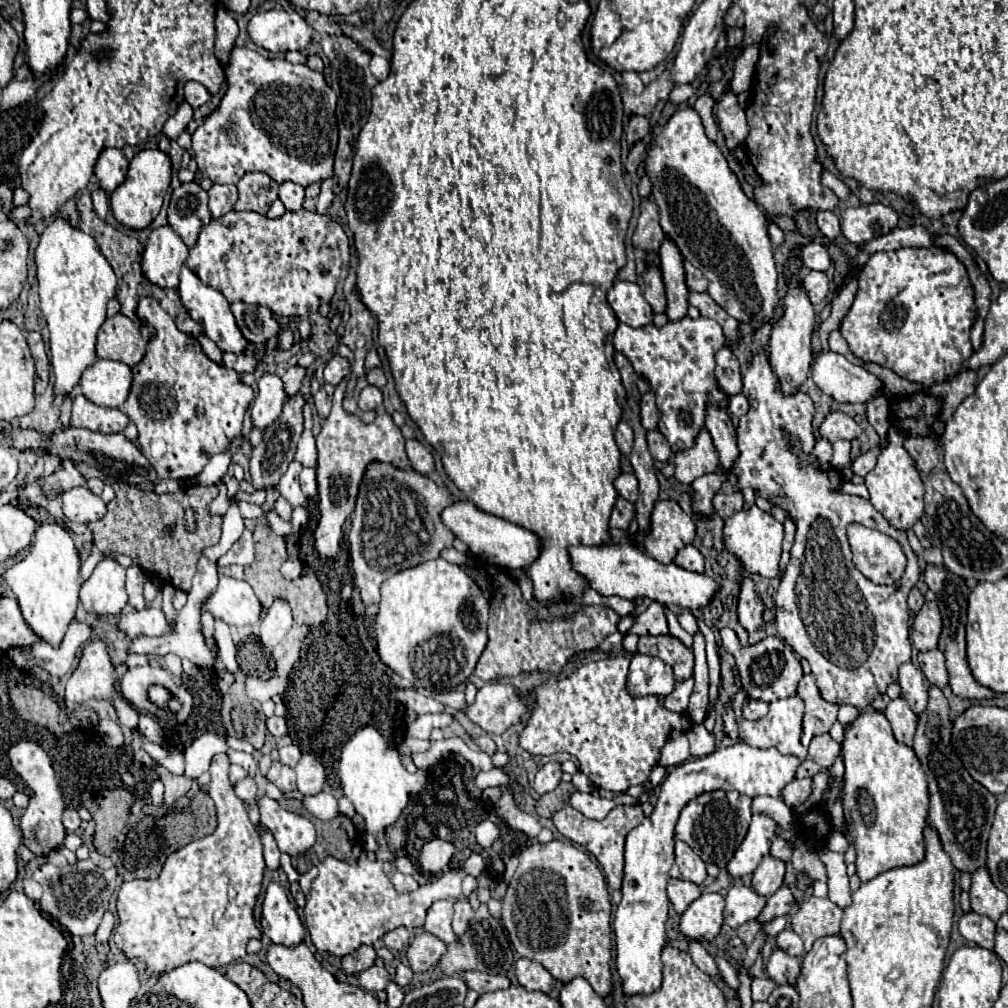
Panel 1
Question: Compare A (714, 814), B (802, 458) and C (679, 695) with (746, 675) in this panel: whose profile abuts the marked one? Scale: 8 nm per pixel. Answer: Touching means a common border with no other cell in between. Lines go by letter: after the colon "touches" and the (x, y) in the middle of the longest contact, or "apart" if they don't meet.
A: apart
B: touches (788, 644)
C: apart

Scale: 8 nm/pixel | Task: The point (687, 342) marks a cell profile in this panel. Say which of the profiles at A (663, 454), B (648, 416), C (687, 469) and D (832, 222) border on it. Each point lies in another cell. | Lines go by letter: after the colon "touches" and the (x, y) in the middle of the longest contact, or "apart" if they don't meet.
A: touches (667, 441)
B: touches (656, 408)
C: touches (691, 445)
D: apart

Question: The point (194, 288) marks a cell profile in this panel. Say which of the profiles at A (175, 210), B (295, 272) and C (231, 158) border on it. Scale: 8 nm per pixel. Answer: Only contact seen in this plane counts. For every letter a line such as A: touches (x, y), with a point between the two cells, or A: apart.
A: apart
B: touches (208, 284)
C: apart

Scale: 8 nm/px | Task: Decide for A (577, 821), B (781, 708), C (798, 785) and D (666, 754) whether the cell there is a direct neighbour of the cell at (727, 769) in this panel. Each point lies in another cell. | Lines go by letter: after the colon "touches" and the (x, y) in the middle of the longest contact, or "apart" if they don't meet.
A: touches (624, 848)
B: touches (769, 747)
C: touches (785, 786)
D: touches (683, 763)

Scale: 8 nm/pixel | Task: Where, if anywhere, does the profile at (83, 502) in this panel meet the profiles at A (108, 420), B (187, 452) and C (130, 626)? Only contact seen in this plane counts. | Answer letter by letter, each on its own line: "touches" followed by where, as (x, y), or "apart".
A: apart
B: apart
C: apart

